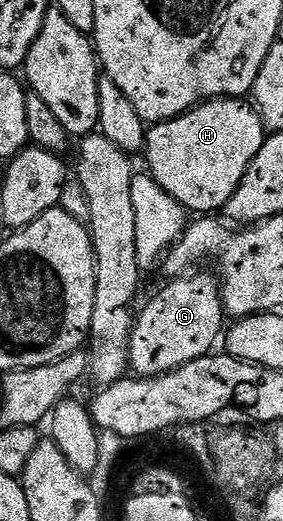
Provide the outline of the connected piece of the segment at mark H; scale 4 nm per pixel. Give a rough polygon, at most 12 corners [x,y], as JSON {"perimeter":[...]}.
{"perimeter":[[248,101],[150,125],[143,157],[194,215],[224,211],[265,125]]}

